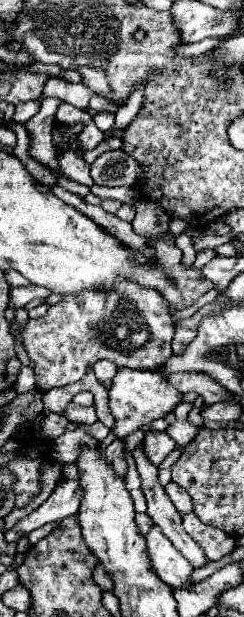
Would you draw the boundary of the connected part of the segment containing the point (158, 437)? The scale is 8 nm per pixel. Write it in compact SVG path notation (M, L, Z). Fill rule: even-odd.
M145 430L143 442L141 442L143 454L149 458L149 462L153 462L155 466L159 466L165 456L177 448L177 444L165 434L165 432L155 432L155 430Z

